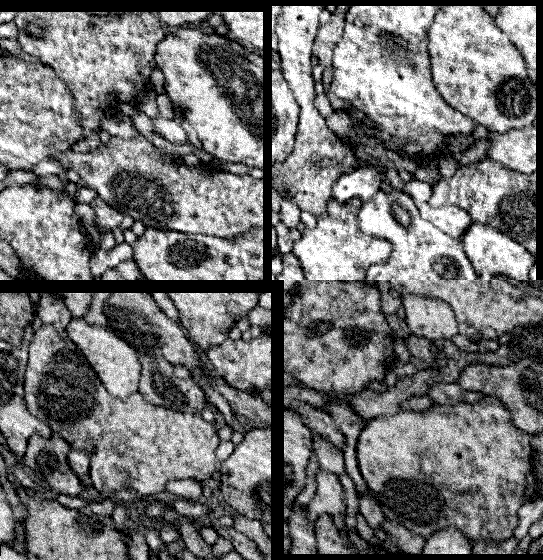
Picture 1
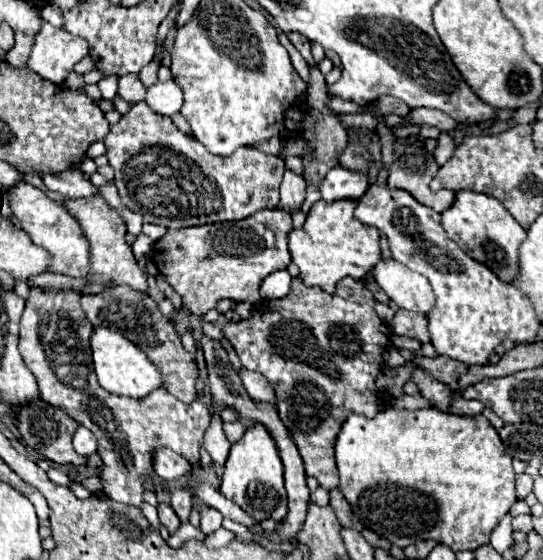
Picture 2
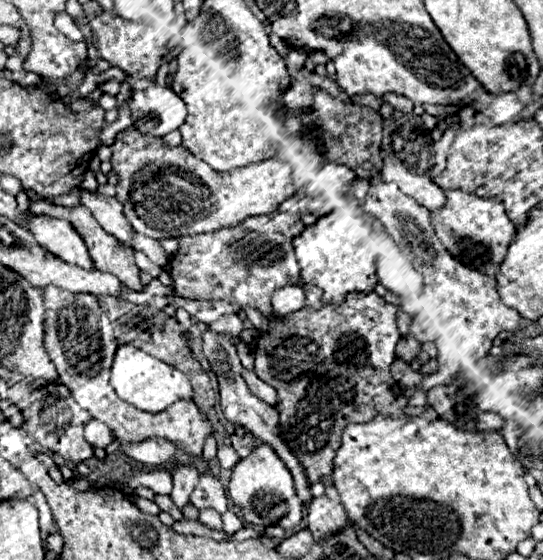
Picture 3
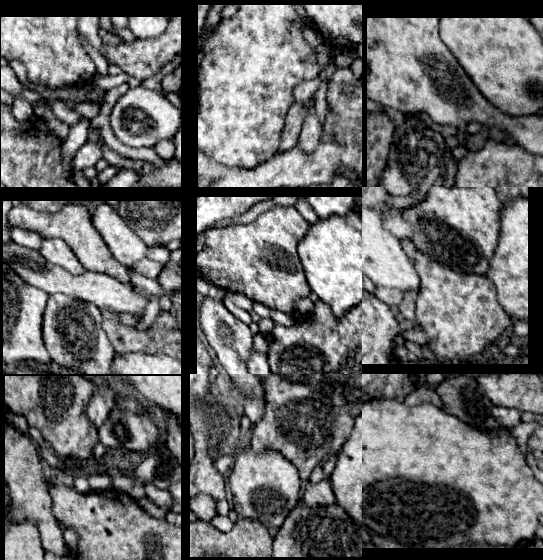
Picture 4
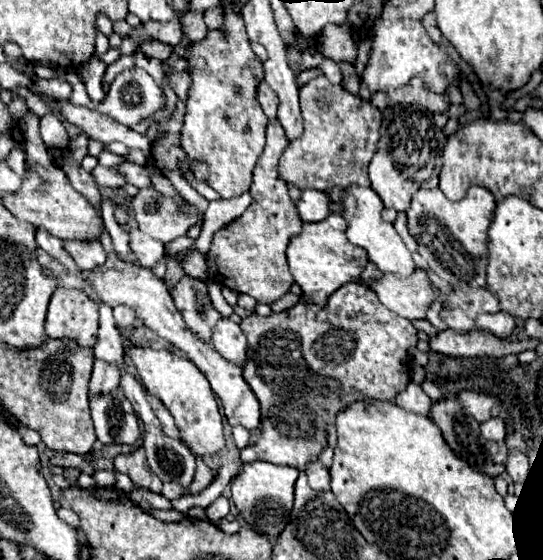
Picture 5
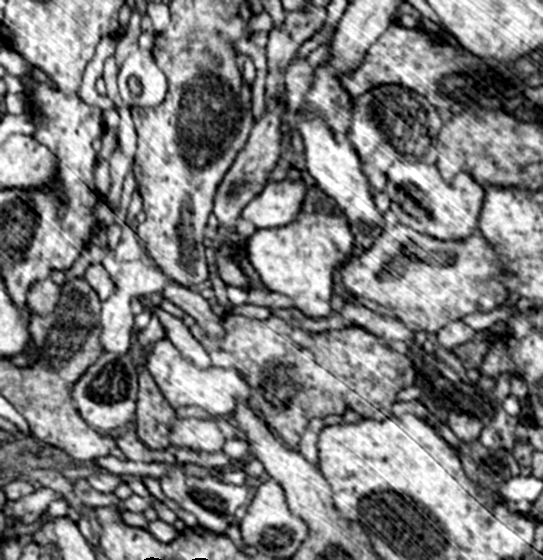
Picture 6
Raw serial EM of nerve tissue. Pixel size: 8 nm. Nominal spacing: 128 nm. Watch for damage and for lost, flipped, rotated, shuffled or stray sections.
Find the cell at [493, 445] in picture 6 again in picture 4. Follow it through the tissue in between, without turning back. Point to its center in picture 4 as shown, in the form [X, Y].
[508, 418]

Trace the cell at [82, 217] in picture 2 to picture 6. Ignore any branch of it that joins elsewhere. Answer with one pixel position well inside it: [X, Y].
[21, 161]

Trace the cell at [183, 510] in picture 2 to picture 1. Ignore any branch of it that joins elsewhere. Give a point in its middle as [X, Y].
[195, 543]

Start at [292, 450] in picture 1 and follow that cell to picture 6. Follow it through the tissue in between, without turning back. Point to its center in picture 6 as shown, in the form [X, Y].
[268, 524]

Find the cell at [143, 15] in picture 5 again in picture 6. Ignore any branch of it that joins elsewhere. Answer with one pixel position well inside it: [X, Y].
[160, 14]

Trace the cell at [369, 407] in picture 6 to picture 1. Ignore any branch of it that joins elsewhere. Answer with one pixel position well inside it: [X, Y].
[332, 336]

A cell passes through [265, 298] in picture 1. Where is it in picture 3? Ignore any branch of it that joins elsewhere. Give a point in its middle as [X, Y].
[290, 300]

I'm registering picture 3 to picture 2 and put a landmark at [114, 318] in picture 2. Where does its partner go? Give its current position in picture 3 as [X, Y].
[129, 327]

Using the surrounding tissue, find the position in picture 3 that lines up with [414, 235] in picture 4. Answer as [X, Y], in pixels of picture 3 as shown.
[422, 238]

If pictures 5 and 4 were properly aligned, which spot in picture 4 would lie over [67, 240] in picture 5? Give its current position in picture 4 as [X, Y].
[60, 250]

